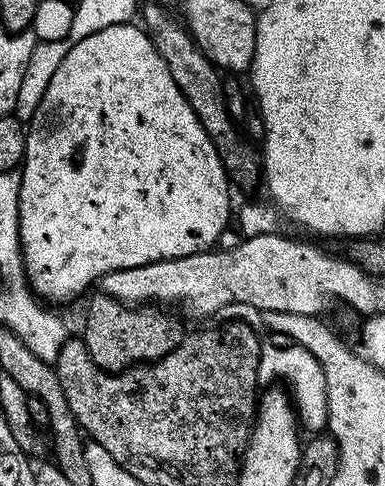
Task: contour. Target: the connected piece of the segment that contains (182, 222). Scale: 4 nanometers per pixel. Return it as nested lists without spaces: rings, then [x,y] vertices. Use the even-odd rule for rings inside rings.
[[[133,22],[117,23],[108,29],[100,29],[100,33],[92,33],[78,43],[71,43],[64,61],[60,61],[60,69],[52,73],[52,81],[48,81],[48,89],[44,89],[44,97],[40,97],[36,113],[28,121],[26,156],[22,158],[18,181],[18,236],[22,246],[22,265],[26,282],[39,300],[47,299],[42,301],[50,304],[82,294],[90,283],[97,284],[113,271],[132,269],[161,259],[179,259],[195,255],[197,251],[211,250],[217,244],[214,242],[221,237],[226,222],[229,219],[231,222],[232,219],[230,191],[232,192],[232,184],[216,153],[216,145],[212,145],[192,105],[188,105],[184,93],[180,93],[176,81],[172,81],[168,65],[160,57],[160,53],[156,53],[145,30]]]

